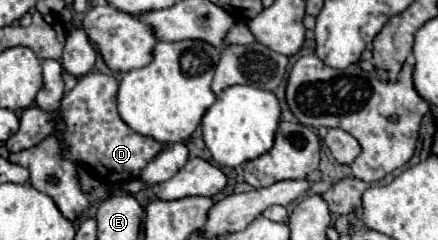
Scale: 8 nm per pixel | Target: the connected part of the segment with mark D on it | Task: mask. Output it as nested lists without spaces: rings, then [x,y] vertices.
[[[88,73],[78,79],[76,87],[64,95],[60,115],[66,121],[66,135],[58,137],[62,155],[80,161],[96,179],[106,183],[124,183],[136,179],[144,165],[162,151],[162,143],[132,131],[116,111],[118,81],[112,75]]]

